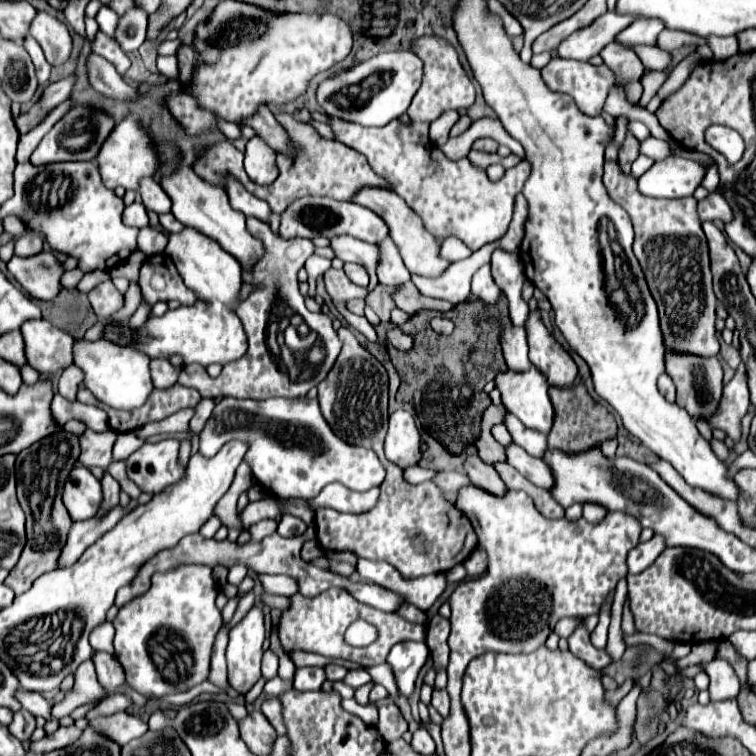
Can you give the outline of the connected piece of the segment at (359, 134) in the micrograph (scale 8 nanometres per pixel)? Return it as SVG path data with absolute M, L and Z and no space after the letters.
M332 119L330 127L336 135L336 141L346 143L368 157L370 167L390 181L390 190L406 199L406 203L422 217L426 229L434 237L446 239L448 235L456 235L472 251L500 239L506 233L514 215L516 195L522 193L524 181L532 169L524 159L516 167L508 169L500 181L490 181L486 173L474 167L468 159L446 159L442 151L428 139L428 123L422 121L402 125L394 119L384 127L362 127Z

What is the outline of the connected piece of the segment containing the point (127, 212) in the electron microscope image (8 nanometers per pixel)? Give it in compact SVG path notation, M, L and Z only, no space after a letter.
M132 203L124 209L124 223L128 227L146 227L148 225L148 215L142 203Z

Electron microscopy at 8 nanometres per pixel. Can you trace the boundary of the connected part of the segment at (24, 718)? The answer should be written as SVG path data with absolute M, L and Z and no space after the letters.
M26 709L16 711L12 723L8 725L8 731L14 737L18 737L18 741L30 741L34 729L36 729L36 717L30 711L26 711Z

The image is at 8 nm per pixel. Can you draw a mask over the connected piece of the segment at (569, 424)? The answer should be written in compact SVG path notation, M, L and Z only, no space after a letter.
M580 379L570 389L550 387L550 399L552 399L552 405L556 409L554 427L548 435L548 447L550 449L560 449L560 451L574 455L574 453L590 451L590 449L602 445L604 441L616 437L614 417L602 405L594 403L594 399L588 395L588 391Z

